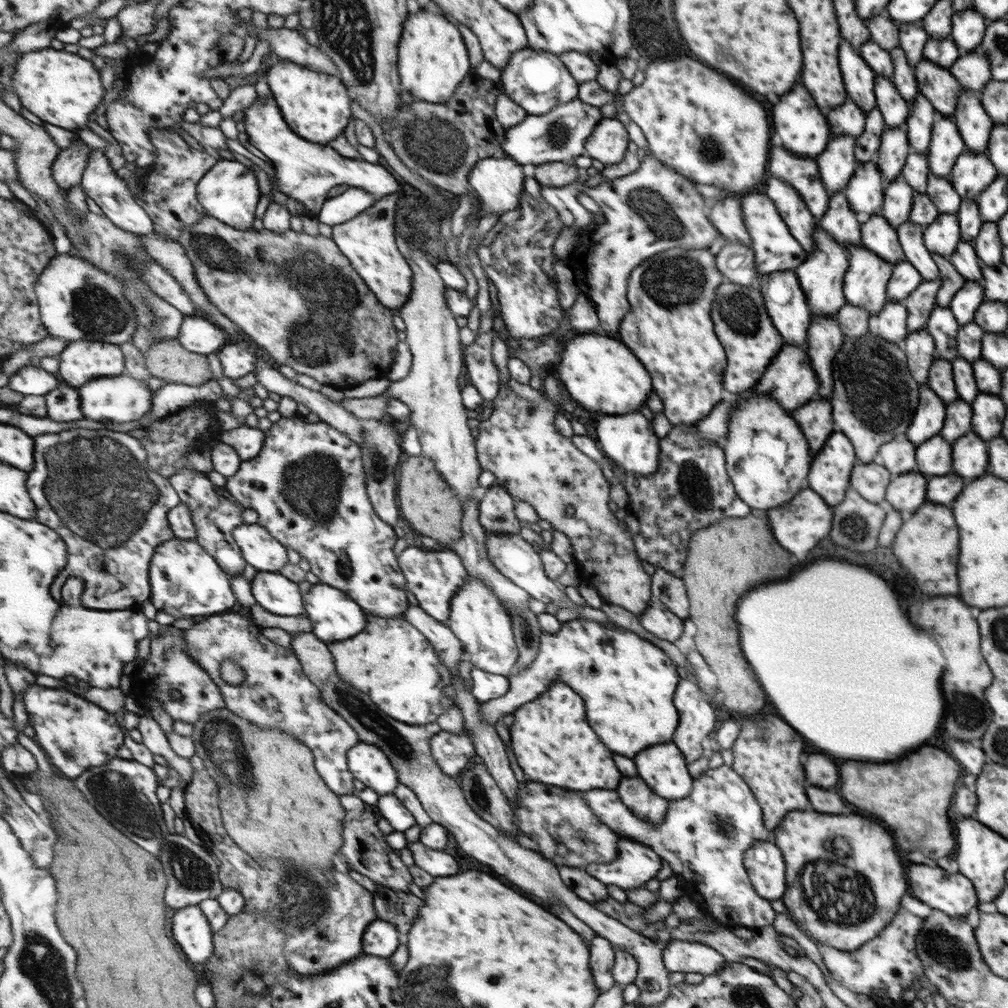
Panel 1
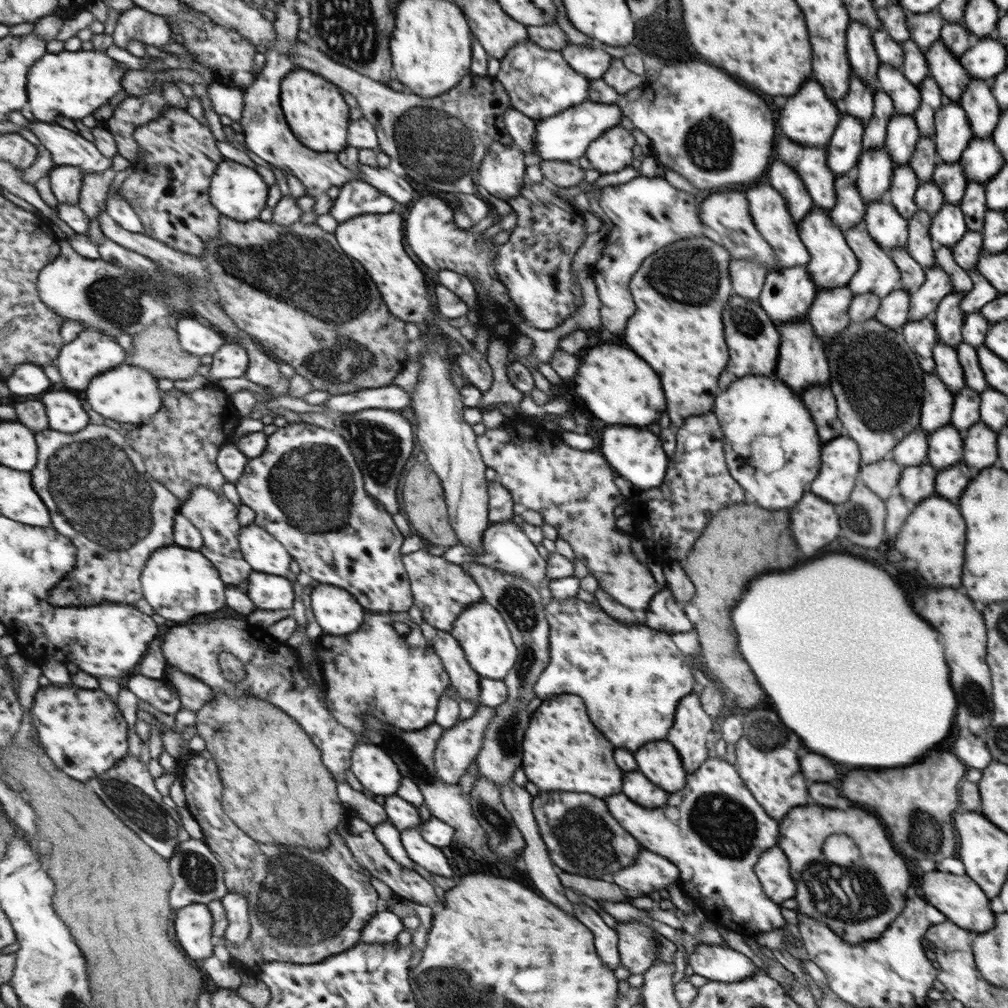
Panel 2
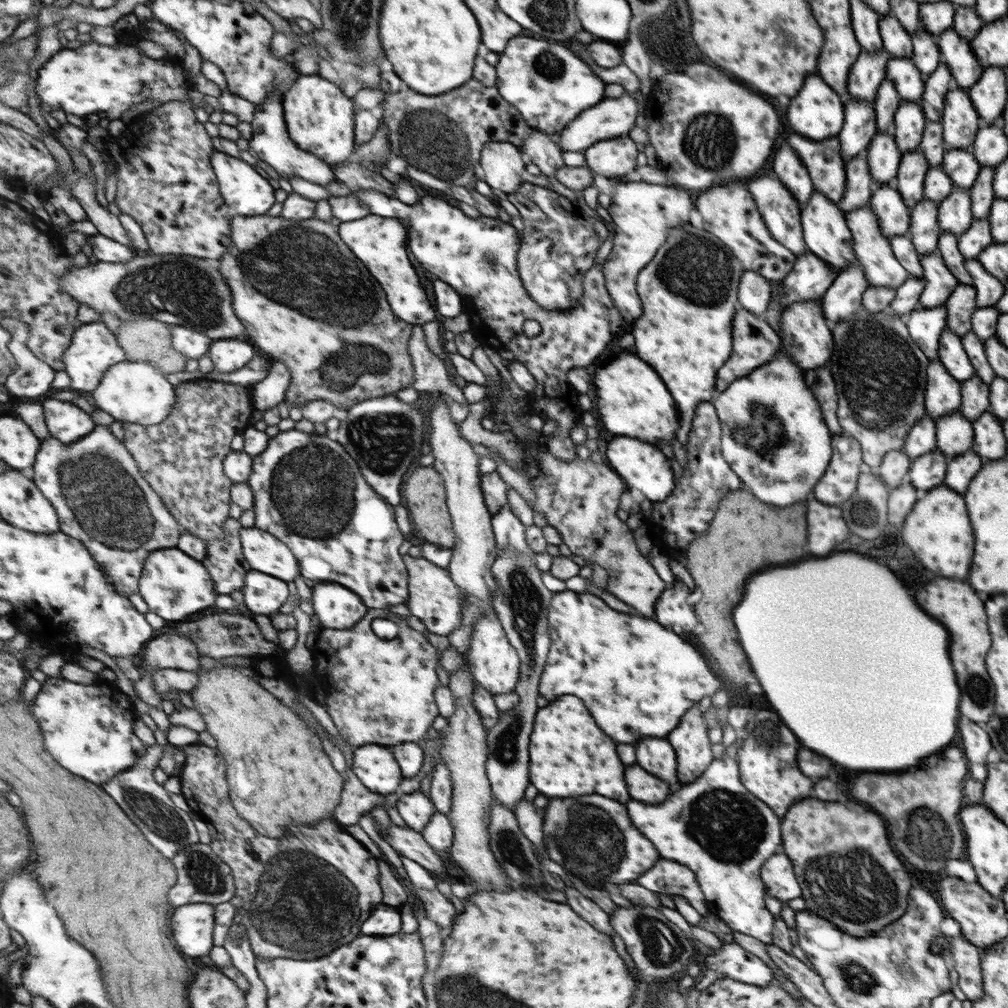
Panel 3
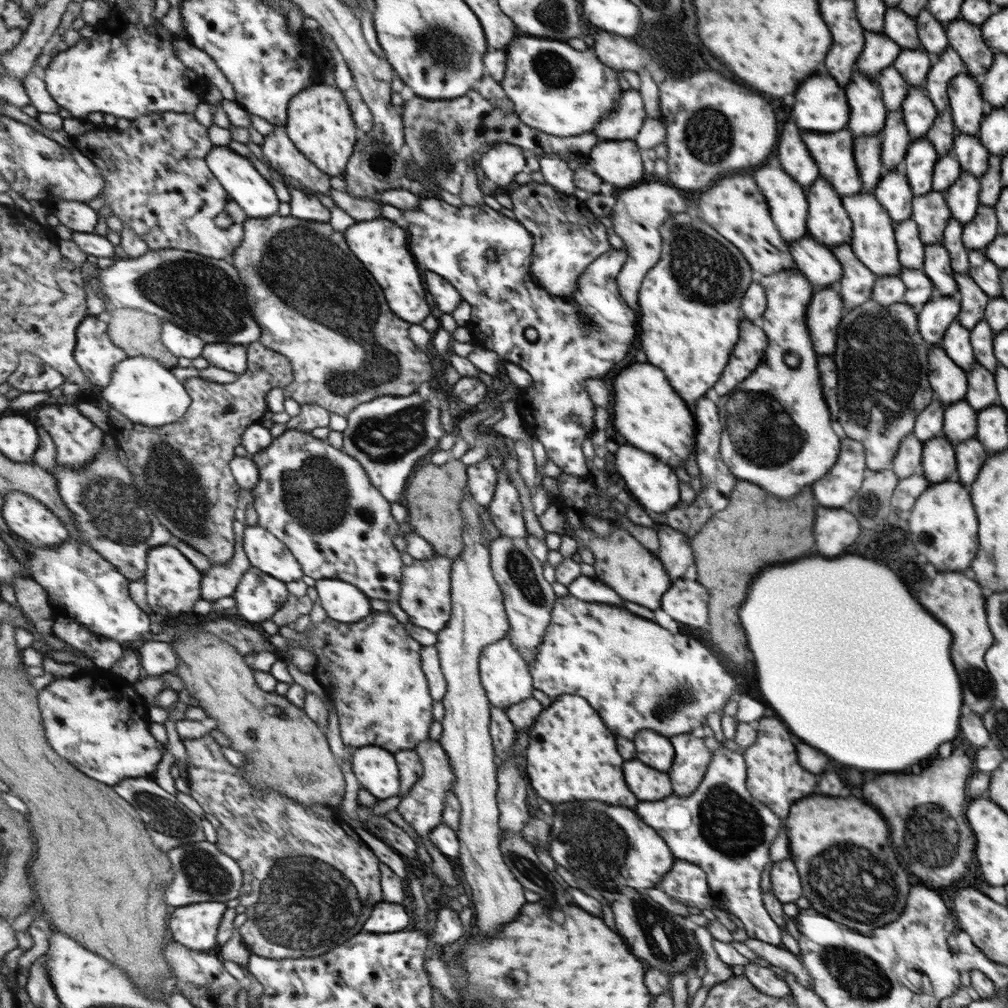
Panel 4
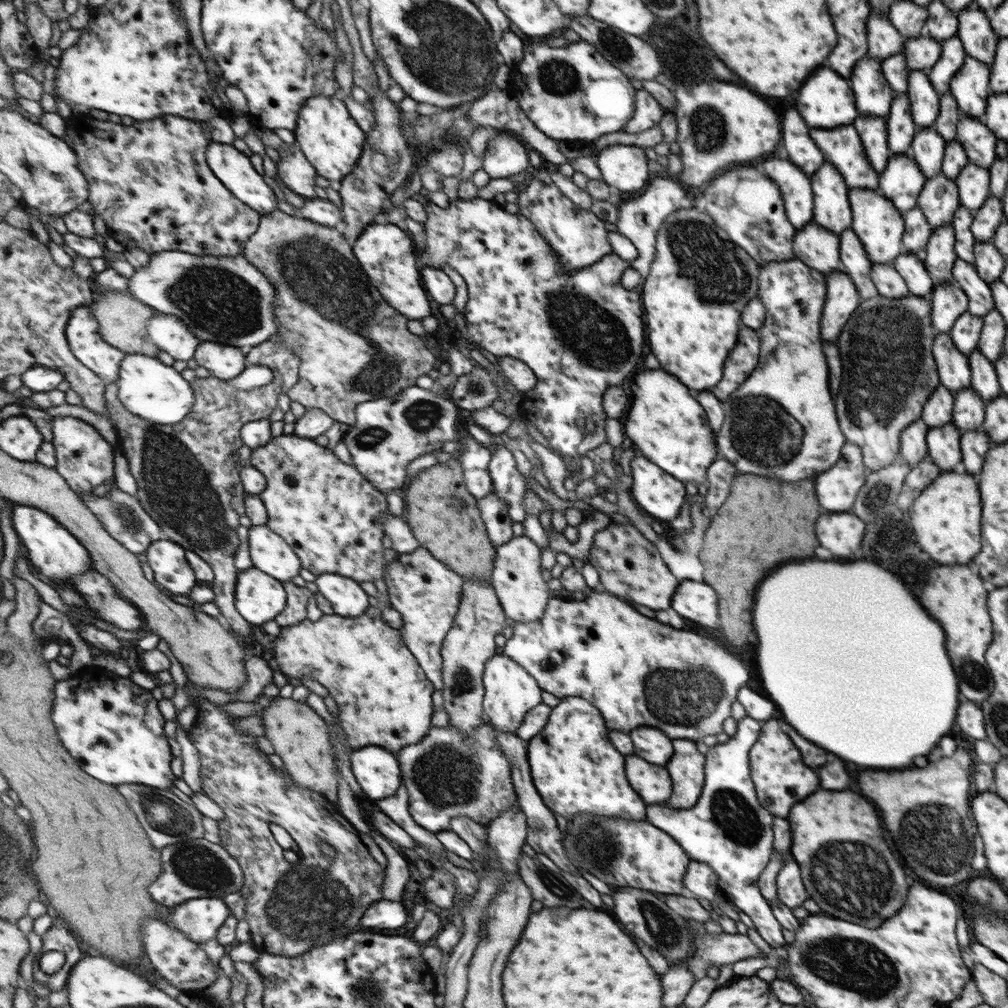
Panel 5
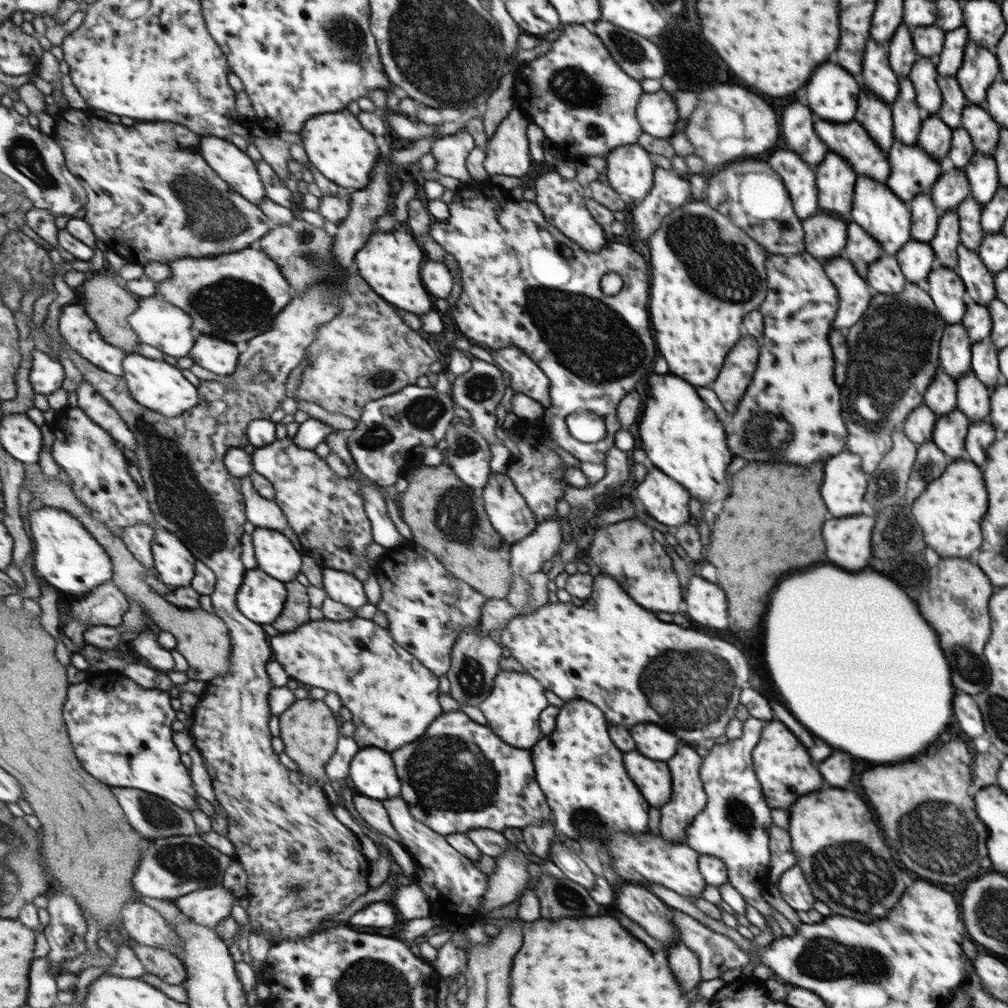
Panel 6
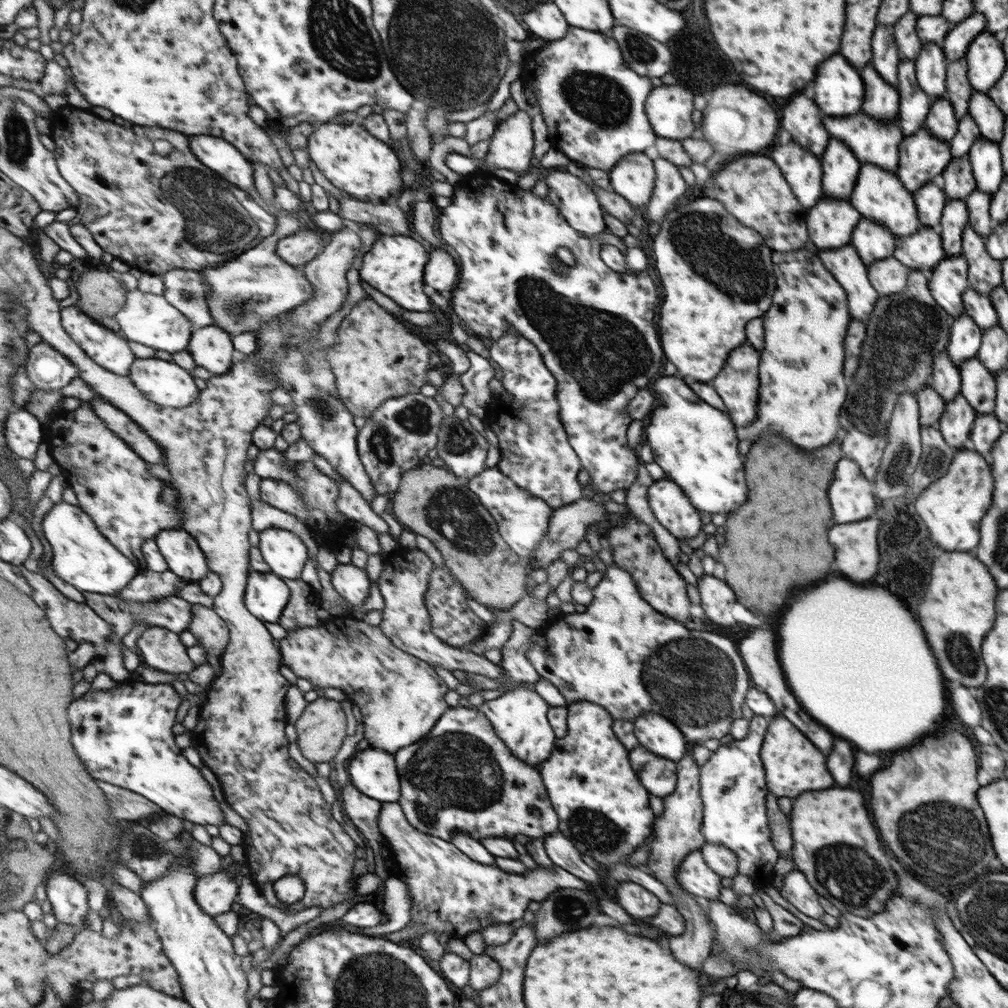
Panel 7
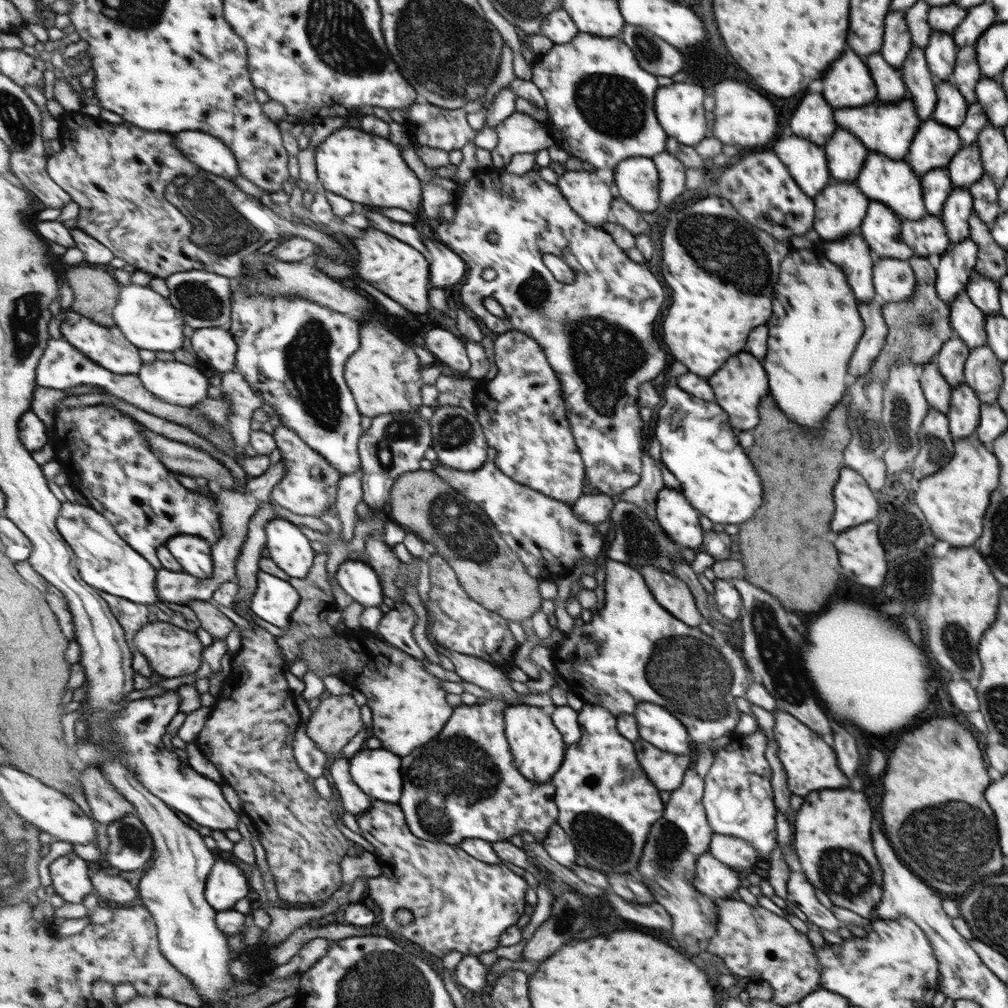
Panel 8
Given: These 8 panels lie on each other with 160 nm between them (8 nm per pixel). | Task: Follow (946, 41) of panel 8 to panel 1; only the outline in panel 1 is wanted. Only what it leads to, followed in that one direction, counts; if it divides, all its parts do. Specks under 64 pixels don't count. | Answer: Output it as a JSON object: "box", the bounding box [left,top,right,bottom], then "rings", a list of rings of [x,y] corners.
{"box":[875,127,910,182],"rings":[[[889,127],[883,129],[875,164],[879,172],[883,173],[884,179],[891,182],[900,174],[909,151],[910,146],[904,130]]]}

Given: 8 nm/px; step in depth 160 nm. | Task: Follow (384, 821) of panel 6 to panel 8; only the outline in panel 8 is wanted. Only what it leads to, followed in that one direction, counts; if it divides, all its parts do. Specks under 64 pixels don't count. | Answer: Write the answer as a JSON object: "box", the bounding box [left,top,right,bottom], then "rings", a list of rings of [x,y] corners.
{"box":[329,758,373,817],"rings":[[[347,758],[335,760],[329,768],[344,809],[357,817],[373,808],[373,798],[363,792],[363,789],[353,780],[349,770],[350,760]]]}

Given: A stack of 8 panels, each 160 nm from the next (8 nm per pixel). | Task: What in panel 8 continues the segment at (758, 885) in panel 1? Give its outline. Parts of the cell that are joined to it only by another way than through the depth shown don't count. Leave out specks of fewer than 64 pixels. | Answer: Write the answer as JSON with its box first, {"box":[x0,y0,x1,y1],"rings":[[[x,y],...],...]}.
{"box":[785,872,840,932],"rings":[[[790,872],[787,876],[785,906],[823,930],[836,932],[840,928],[831,911],[817,902],[813,886],[801,872]]]}

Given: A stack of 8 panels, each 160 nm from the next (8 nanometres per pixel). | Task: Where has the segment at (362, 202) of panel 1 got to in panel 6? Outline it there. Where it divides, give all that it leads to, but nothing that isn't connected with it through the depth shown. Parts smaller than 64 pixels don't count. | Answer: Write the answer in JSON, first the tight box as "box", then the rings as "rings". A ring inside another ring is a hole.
{"box":[432,179,657,464],"rings":[[[490,179],[481,182],[485,187],[482,191],[487,192],[487,196],[463,198],[463,206],[461,202],[451,202],[447,205],[448,219],[435,220],[432,226],[433,239],[445,252],[457,258],[461,270],[462,294],[453,307],[452,319],[466,338],[478,344],[485,344],[493,350],[522,348],[551,379],[552,407],[546,409],[544,420],[552,440],[579,462],[604,464],[606,452],[613,446],[613,436],[621,428],[616,404],[627,390],[633,390],[633,386],[647,376],[655,360],[653,356],[657,356],[647,314],[649,270],[643,258],[622,243],[611,242],[599,252],[583,252],[547,220],[535,200],[517,202],[511,198],[509,189],[491,183]],[[561,245],[571,247],[572,257],[569,260],[562,256],[559,250]],[[608,272],[619,274],[623,282],[621,290],[615,295],[602,294],[599,286],[601,276]],[[584,410],[590,410],[603,419],[605,434],[597,442],[575,440],[566,427],[565,416]]]}

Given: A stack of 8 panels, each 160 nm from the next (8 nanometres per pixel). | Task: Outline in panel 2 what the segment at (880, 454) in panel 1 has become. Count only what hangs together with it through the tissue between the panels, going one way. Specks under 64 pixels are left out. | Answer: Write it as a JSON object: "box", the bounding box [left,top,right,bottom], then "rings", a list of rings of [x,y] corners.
{"box":[889,428,929,467],"rings":[[[920,428],[908,432],[892,448],[889,458],[900,467],[917,466],[925,462],[929,450],[929,435]]]}

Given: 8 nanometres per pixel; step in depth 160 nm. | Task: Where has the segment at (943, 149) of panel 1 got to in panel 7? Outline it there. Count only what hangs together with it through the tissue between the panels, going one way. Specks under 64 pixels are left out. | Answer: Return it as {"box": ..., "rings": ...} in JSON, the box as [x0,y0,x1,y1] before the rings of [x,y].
{"box":[964,30,1006,94],"rings":[[[985,30],[970,42],[964,58],[969,84],[973,90],[983,94],[995,84],[1006,67],[1002,41]]]}

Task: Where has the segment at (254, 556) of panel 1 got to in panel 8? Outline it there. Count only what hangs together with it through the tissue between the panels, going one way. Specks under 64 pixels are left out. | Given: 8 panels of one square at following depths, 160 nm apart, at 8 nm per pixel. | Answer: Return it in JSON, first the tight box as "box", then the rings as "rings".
{"box":[266,517,317,578],"rings":[[[277,517],[266,524],[266,534],[270,557],[293,578],[305,578],[317,553],[299,525]]]}

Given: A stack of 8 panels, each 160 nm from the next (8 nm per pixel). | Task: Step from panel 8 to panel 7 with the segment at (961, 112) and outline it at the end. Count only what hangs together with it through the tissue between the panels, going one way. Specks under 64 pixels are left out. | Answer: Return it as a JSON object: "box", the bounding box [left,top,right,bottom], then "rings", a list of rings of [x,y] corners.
{"box":[926,98,958,141],"rings":[[[936,98],[926,116],[927,130],[939,140],[946,141],[954,138],[957,132],[958,120],[955,118],[951,103],[945,98]]]}

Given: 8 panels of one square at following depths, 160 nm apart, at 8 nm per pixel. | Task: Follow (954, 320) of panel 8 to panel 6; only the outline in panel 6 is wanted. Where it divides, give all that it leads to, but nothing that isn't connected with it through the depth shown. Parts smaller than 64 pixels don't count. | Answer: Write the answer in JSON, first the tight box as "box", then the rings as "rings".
{"box":[939,323,973,382],"rings":[[[961,323],[947,325],[939,343],[939,364],[943,367],[942,371],[957,382],[969,370],[969,358],[972,354],[973,348],[967,329]]]}

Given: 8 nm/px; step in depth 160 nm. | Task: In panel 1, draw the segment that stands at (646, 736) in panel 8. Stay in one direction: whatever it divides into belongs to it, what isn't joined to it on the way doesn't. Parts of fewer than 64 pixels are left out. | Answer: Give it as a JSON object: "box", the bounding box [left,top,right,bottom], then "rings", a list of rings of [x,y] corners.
{"box":[633,744,692,799],"rings":[[[657,744],[633,756],[637,776],[661,798],[685,799],[692,790],[685,760],[675,744]]]}

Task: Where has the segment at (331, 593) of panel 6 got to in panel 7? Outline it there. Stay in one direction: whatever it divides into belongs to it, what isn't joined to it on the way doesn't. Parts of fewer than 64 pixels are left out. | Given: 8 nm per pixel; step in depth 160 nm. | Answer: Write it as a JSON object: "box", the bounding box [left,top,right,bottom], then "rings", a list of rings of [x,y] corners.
{"box":[331,563,372,605],"rings":[[[338,563],[331,572],[331,582],[340,596],[350,604],[360,605],[370,598],[372,582],[369,574],[352,563]]]}

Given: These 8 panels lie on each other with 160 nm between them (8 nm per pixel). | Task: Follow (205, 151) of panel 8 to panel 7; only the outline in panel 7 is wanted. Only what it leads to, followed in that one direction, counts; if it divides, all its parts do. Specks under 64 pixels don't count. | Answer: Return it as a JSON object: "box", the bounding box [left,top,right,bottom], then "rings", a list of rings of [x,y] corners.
{"box":[190,135,255,191],"rings":[[[194,135],[190,146],[195,156],[223,179],[246,191],[255,184],[252,162],[230,141],[213,135]]]}

